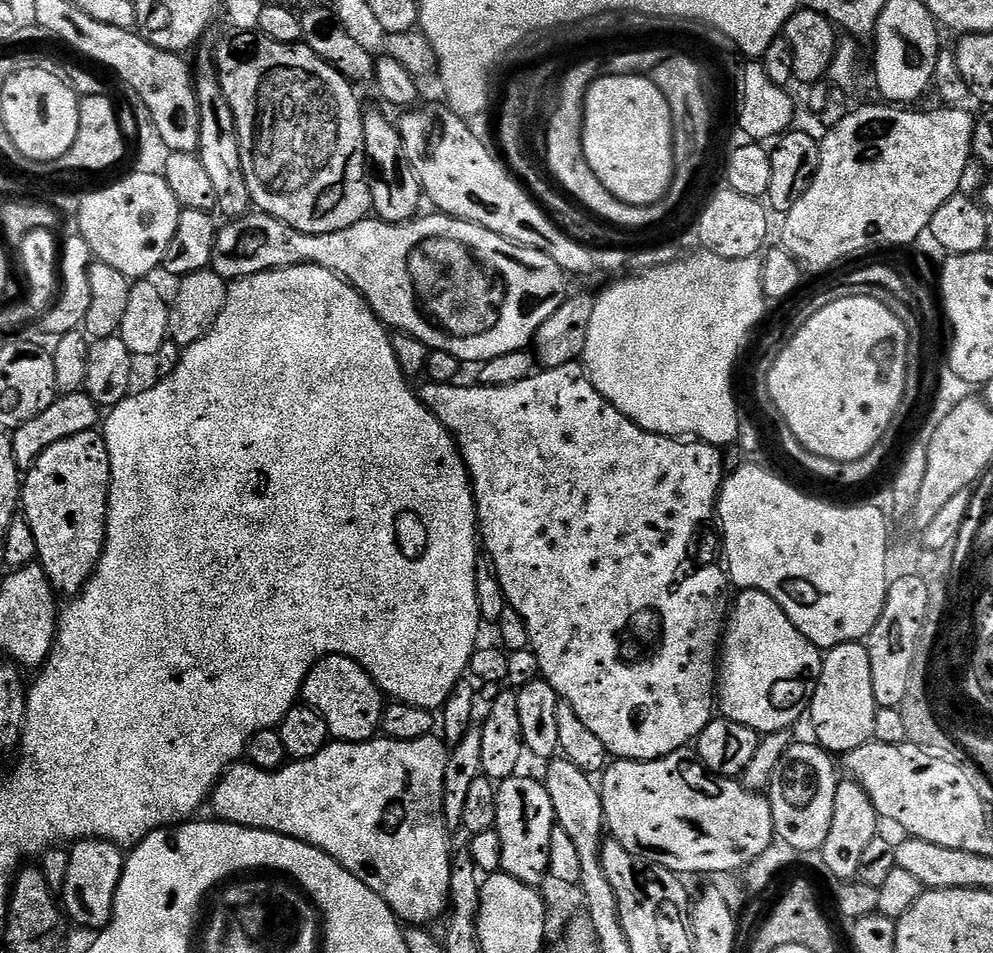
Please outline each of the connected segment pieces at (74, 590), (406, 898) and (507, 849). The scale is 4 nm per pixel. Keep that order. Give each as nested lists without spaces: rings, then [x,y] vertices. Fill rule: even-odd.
[[[96,430],[54,442],[54,446],[42,453],[23,477],[22,516],[30,522],[30,530],[34,530],[34,542],[38,542],[38,563],[46,570],[53,588],[61,597],[75,598],[83,592],[104,553],[111,481],[110,454],[106,450],[103,435]]]
[[[433,734],[426,738],[418,738],[414,742],[402,742],[401,740],[387,738],[367,740],[361,744],[330,742],[314,758],[288,762],[283,767],[273,771],[259,769],[251,762],[237,762],[221,776],[219,784],[216,785],[210,797],[210,808],[216,811],[213,813],[219,819],[227,820],[229,824],[277,832],[295,840],[306,841],[310,846],[314,846],[330,858],[334,858],[346,870],[350,870],[350,874],[354,874],[354,878],[366,882],[366,886],[370,886],[370,890],[374,890],[374,894],[378,894],[378,898],[382,898],[388,903],[397,920],[408,926],[428,926],[431,925],[431,920],[438,919],[440,915],[441,919],[449,907],[450,874],[454,863],[454,851],[452,852],[452,844],[448,841],[450,829],[444,820],[443,810],[444,783],[446,782],[450,748],[449,745],[444,745],[438,737],[439,735]]]
[[[524,775],[512,776],[497,787],[498,818],[495,829],[502,838],[503,875],[518,878],[518,882],[523,884],[540,886],[550,876],[550,838],[558,823],[546,784]]]

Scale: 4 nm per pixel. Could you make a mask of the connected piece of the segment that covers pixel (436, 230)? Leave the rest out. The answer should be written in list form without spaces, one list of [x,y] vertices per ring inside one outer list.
[[[263,214],[240,216],[237,220],[228,220],[225,223],[225,228],[223,225],[217,231],[216,246],[212,251],[210,268],[211,271],[218,273],[222,279],[231,282],[254,274],[269,272],[275,268],[289,268],[290,266],[302,266],[303,264],[322,266],[348,281],[360,293],[361,298],[372,307],[372,312],[380,319],[381,324],[396,332],[405,332],[414,338],[418,338],[418,342],[422,342],[433,352],[454,354],[454,358],[458,358],[462,362],[468,363],[469,360],[473,366],[479,366],[490,358],[502,358],[502,354],[525,351],[536,336],[538,326],[542,326],[542,322],[546,322],[546,318],[550,318],[550,314],[554,314],[554,310],[558,310],[562,306],[562,302],[567,300],[570,295],[570,289],[568,289],[569,277],[560,269],[558,262],[554,262],[554,258],[550,258],[538,250],[510,242],[474,222],[466,222],[443,214],[424,215],[417,215],[415,220],[407,220],[401,224],[391,224],[379,218],[359,220],[354,222],[354,226],[346,226],[346,230],[334,230],[334,234],[302,234],[302,230],[294,230],[294,226],[286,226],[286,222]]]

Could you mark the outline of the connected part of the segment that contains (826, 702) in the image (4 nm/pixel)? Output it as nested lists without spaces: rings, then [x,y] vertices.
[[[857,642],[829,648],[823,653],[823,658],[822,674],[810,705],[815,743],[829,754],[858,750],[858,746],[869,743],[876,732],[878,709],[874,682],[870,678],[870,654],[863,643]]]

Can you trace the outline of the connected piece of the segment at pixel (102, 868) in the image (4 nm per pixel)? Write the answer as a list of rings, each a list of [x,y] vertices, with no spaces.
[[[81,840],[71,845],[70,870],[62,889],[62,908],[73,925],[102,930],[112,921],[112,907],[124,873],[125,859],[125,853],[108,840]]]

